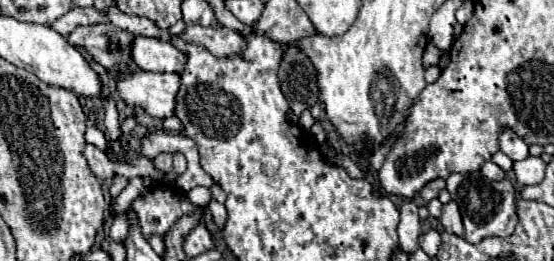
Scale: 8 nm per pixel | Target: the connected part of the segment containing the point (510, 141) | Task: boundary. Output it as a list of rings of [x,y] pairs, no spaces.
[[[509,127],[501,129],[499,147],[501,147],[501,151],[503,151],[511,161],[521,161],[521,159],[525,159],[525,157],[529,155],[527,143],[525,143],[513,129],[509,129]]]

